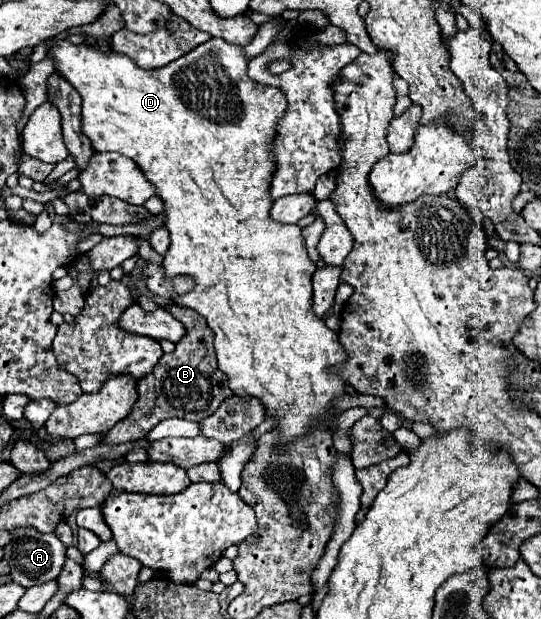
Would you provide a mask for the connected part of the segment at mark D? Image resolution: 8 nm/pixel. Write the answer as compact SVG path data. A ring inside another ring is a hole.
M213 37L207 43L197 45L193 51L189 51L187 55L183 55L181 59L161 67L161 69L141 69L135 67L135 63L131 59L125 59L121 55L115 53L99 53L95 51L95 45L85 47L85 45L73 45L69 41L53 41L51 43L51 51L55 57L55 69L79 91L79 95L83 97L83 133L91 139L93 149L95 151L115 151L121 153L125 157L131 157L143 171L143 175L157 187L157 195L165 201L165 227L171 233L171 245L165 253L165 273L169 277L175 275L193 275L197 287L189 293L183 295L177 303L189 309L195 309L197 313L203 315L203 319L207 321L207 325L211 327L211 331L215 333L215 351L217 351L217 361L221 365L221 371L229 377L229 387L233 389L233 393L241 395L241 397L257 397L265 409L269 417L279 417L277 429L281 431L279 443L285 445L289 439L303 435L309 425L313 425L313 419L321 417L329 407L331 401L339 395L343 395L343 379L337 379L337 375L333 375L329 371L331 365L337 365L339 361L345 359L345 351L337 339L337 333L325 327L325 321L315 317L311 313L311 275L315 273L315 263L309 261L307 251L303 247L303 237L301 237L301 227L299 225L281 225L281 223L273 223L269 219L269 207L273 205L273 199L269 199L269 175L273 173L273 159L269 159L269 143L273 141L273 125L277 125L277 119L283 115L287 101L285 101L285 93L277 87L269 87L263 83L253 81L247 75L247 65L249 59L243 53L241 45L235 43L227 43L225 39Z

